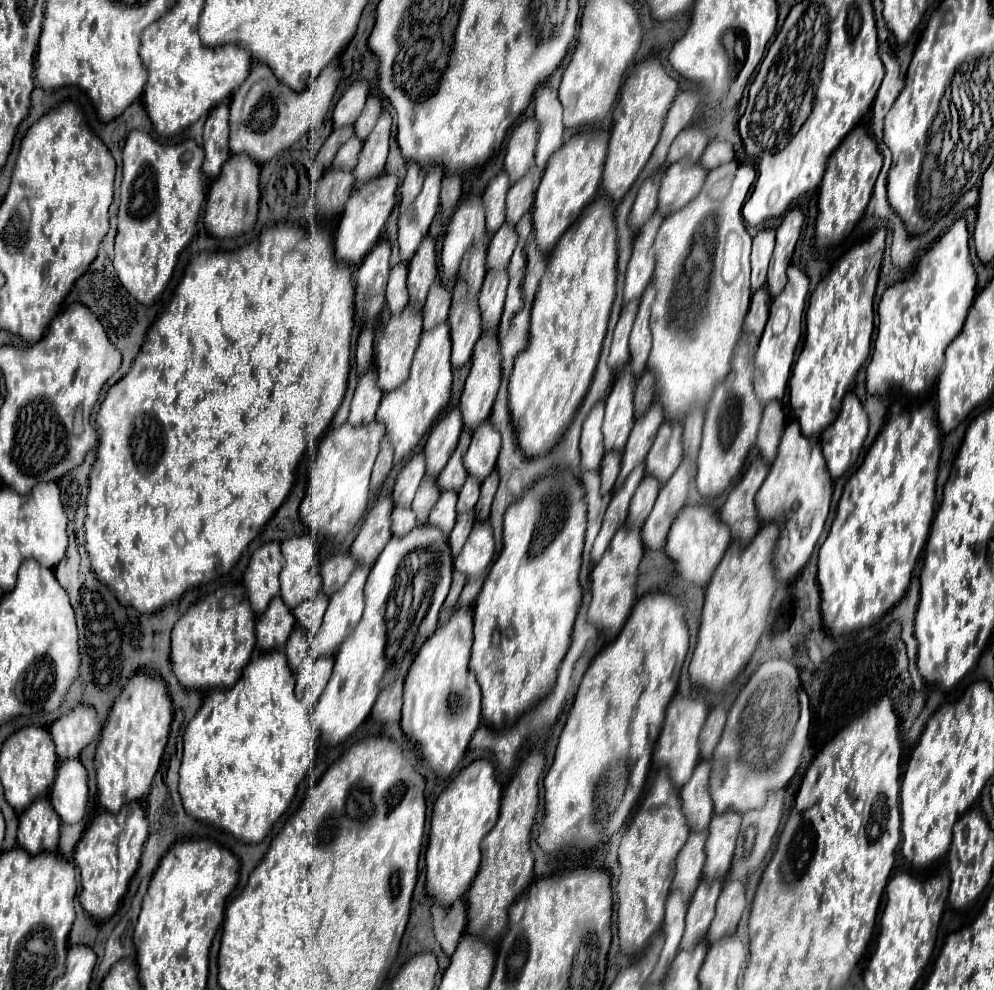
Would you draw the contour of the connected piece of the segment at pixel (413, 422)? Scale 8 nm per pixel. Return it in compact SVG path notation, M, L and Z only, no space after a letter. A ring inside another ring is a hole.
M441 323L431 331L423 331L421 343L415 351L413 365L409 379L383 395L381 405L377 409L377 421L387 427L387 437L395 449L395 461L401 461L409 457L409 453L419 445L421 437L427 433L427 429L435 423L439 413L445 409L451 397L451 339L449 339L449 325Z

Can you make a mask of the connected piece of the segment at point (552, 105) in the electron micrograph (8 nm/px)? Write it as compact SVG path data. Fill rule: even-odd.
M539 85L533 95L535 103L535 119L539 121L539 139L535 149L535 165L545 169L547 159L563 145L563 121L561 121L561 103L557 99L557 91Z

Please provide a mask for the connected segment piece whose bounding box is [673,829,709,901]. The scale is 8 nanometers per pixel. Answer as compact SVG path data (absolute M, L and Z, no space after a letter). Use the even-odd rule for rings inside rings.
M709 831L701 833L689 833L689 839L685 847L677 855L677 871L673 879L673 887L679 889L685 895L685 901L689 901L701 881L703 865L705 865L705 843L707 843Z

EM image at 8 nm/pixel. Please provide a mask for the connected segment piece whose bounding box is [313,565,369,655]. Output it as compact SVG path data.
M357 565L341 591L335 591L329 597L329 607L325 611L323 623L313 635L313 645L319 655L335 655L345 635L349 635L349 631L359 623L365 607L363 587L367 575L369 567Z

